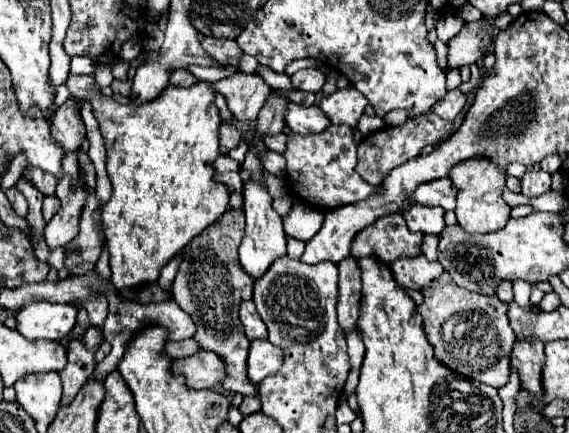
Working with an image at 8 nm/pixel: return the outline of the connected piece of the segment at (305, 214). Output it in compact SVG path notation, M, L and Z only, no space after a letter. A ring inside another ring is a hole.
M293 204L291 212L283 217L283 228L287 236L309 240L313 234L319 232L323 224L323 212L309 206L309 204Z

